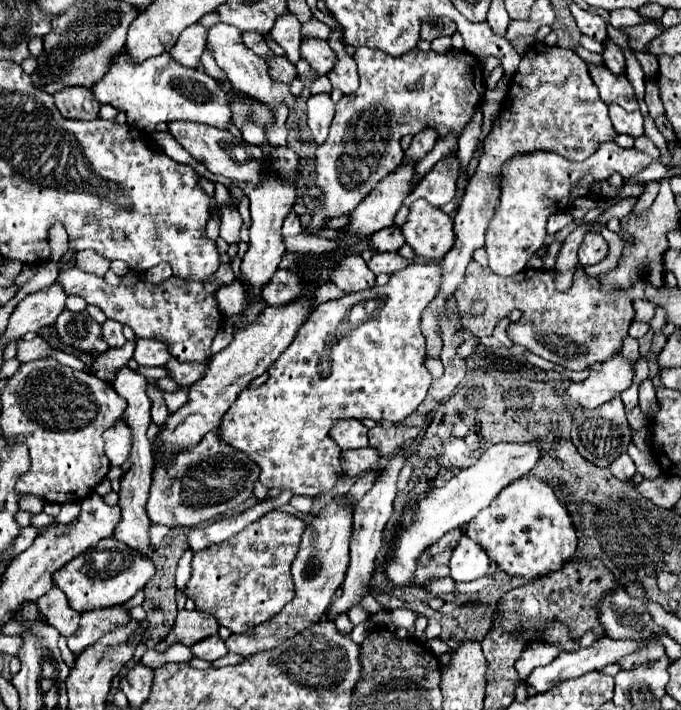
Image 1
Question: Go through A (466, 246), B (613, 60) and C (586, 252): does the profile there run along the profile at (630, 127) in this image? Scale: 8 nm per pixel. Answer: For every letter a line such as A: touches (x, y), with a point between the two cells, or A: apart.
A: touches (610, 119)
B: apart
C: apart

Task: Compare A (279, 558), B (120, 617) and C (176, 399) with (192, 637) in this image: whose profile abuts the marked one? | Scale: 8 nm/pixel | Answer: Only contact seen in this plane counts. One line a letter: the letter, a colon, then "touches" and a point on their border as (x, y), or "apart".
A: touches (211, 615)
B: apart
C: apart

